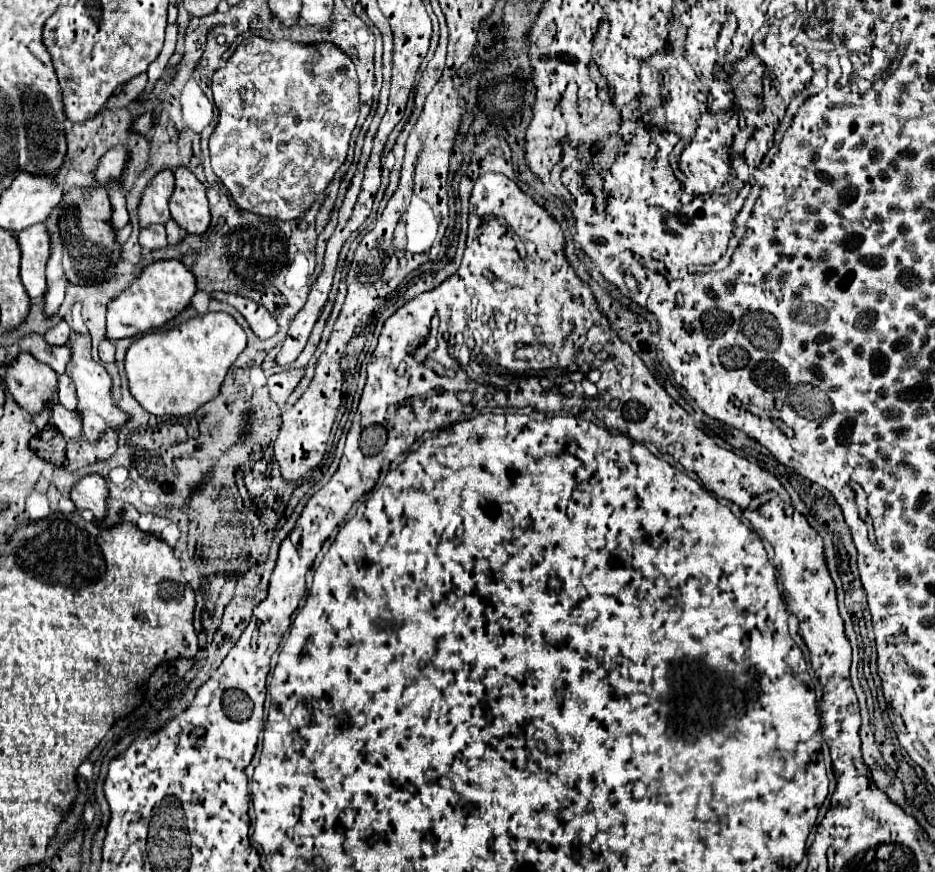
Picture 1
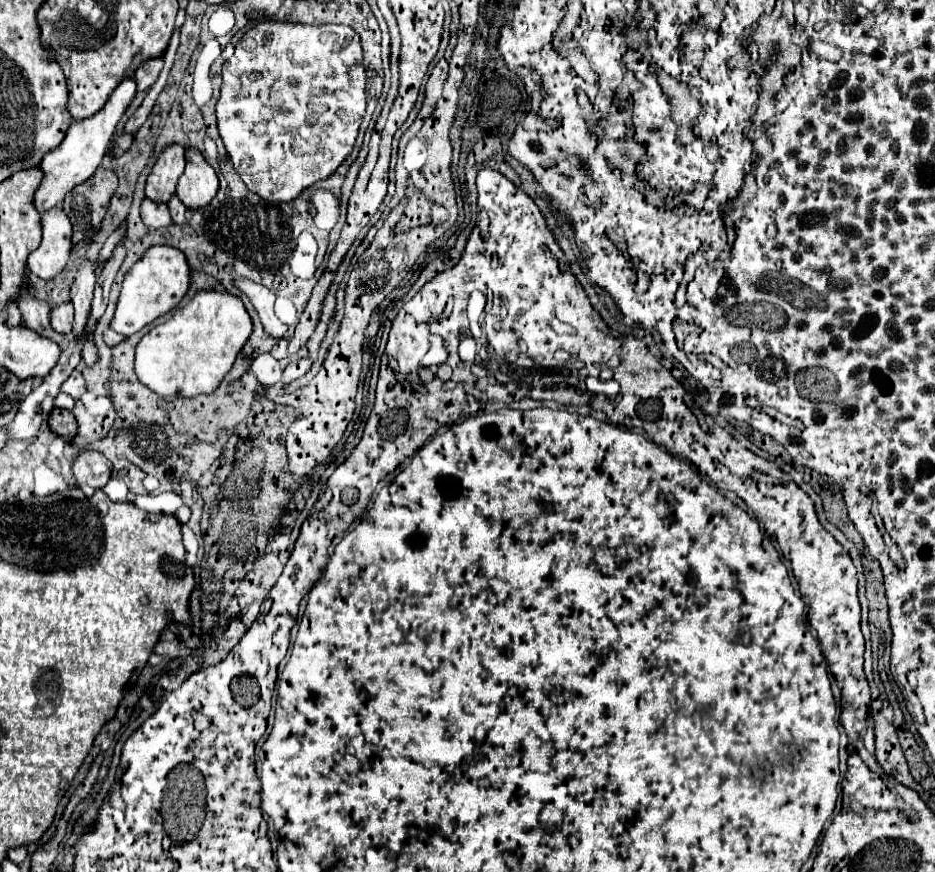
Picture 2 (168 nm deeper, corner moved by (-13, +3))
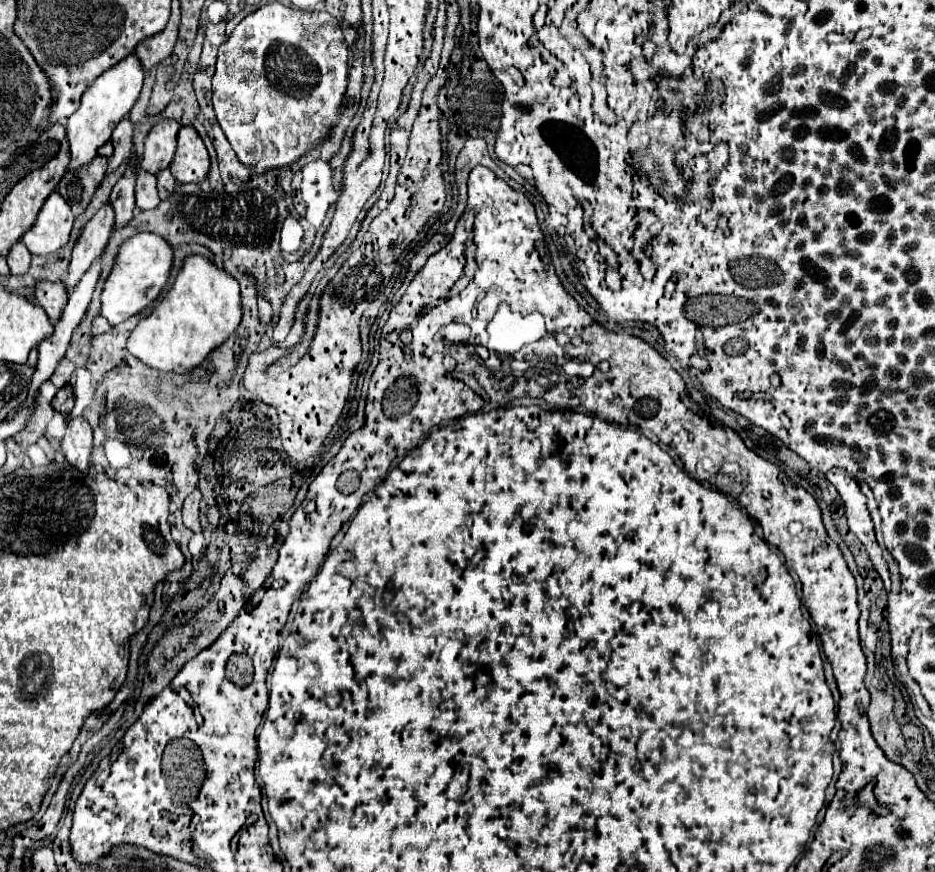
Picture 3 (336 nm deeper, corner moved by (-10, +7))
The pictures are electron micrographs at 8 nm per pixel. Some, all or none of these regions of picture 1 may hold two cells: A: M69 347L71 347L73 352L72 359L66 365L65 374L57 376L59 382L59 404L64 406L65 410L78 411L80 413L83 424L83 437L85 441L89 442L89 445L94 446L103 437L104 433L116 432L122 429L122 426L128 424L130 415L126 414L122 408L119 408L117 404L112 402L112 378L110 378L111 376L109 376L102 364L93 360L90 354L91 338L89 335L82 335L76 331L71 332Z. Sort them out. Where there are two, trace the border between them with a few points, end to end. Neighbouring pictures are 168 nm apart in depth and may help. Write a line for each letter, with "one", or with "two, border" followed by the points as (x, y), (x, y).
A: two, border (65, 374), (71, 379), (75, 387), (77, 410)

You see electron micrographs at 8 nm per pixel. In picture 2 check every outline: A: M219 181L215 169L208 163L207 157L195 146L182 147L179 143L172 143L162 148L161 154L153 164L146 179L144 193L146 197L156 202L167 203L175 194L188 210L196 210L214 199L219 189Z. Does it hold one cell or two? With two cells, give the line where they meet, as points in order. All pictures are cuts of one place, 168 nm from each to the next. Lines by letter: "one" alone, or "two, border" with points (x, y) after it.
A: two, border (186, 148), (184, 151), (185, 165), (176, 182), (175, 193)

